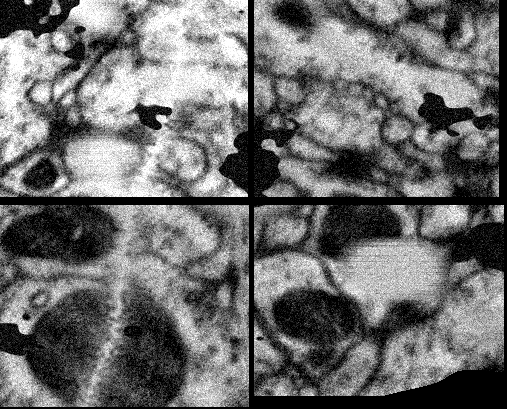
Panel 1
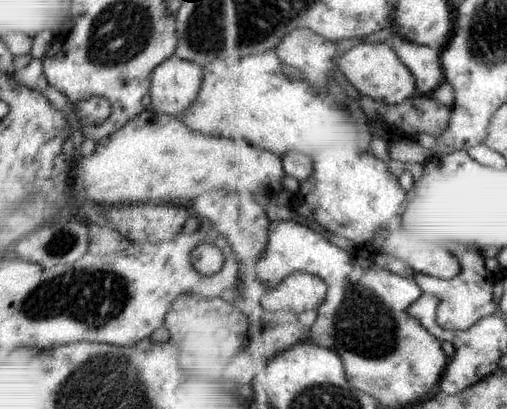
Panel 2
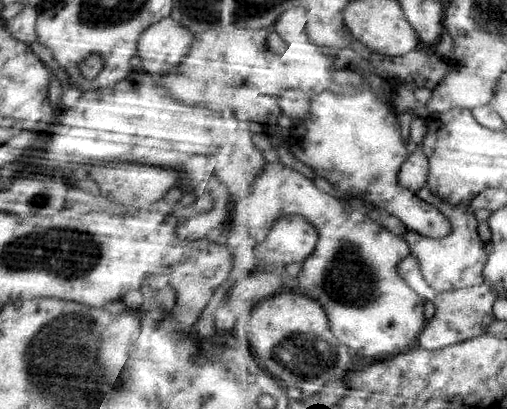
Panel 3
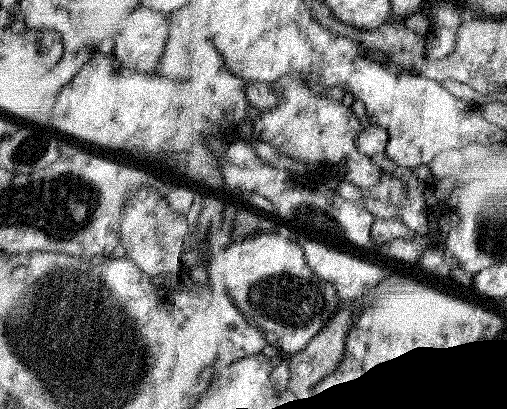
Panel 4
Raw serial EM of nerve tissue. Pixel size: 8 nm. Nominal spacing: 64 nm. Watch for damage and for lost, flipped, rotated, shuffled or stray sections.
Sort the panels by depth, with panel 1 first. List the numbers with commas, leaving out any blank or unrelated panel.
1, 4, 2, 3

